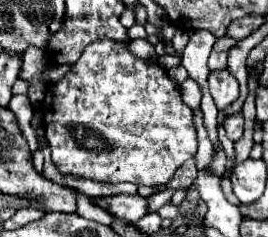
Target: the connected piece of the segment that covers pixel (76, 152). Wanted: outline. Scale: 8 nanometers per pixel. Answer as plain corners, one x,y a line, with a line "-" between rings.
98,39
86,47
78,63
60,81
50,83
42,101
44,135
52,149
52,161
64,175
104,183
134,183
134,185
166,185
178,167
196,155
196,129
192,109
184,105
178,85
168,77
168,71
156,61
140,59
128,51
128,43
114,39

